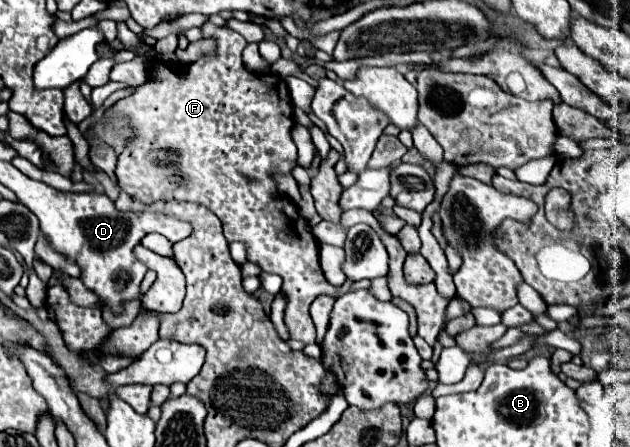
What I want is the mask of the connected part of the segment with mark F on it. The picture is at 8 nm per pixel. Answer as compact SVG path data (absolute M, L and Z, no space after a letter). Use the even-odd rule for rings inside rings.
M206 23L202 25L202 37L208 39L216 39L216 55L208 55L208 57L200 57L196 63L192 63L188 67L188 75L180 73L180 71L174 71L174 67L166 65L166 63L156 63L154 69L150 71L150 81L146 85L140 85L140 87L132 87L130 91L134 91L130 97L118 101L114 107L110 107L106 111L106 117L110 119L116 119L120 115L128 117L130 119L130 129L134 133L134 137L130 139L130 145L124 149L124 153L118 157L118 167L116 167L116 177L118 177L118 185L122 191L126 191L128 195L132 195L134 199L142 201L142 203L154 203L154 201L166 201L166 199L178 199L178 201L194 201L194 203L200 203L200 205L206 205L220 221L222 221L222 229L224 229L224 237L228 241L242 241L248 245L248 261L254 261L262 267L262 271L266 273L276 273L284 279L284 285L282 285L282 295L288 299L288 305L286 305L286 315L284 315L284 323L290 331L290 337L292 339L298 339L302 343L314 343L316 341L316 329L314 329L314 323L312 323L312 317L310 317L310 303L326 293L326 295L336 295L336 293L344 293L350 289L350 281L344 283L344 287L336 289L332 287L322 269L320 269L320 263L318 263L318 243L314 239L312 233L306 231L306 219L300 217L296 205L292 201L288 201L286 197L282 197L276 189L276 183L272 179L270 173L290 173L296 165L296 145L292 141L292 127L294 127L294 109L292 109L292 99L288 95L288 85L286 81L280 77L280 75L274 75L274 73L254 73L254 71L248 71L244 65L242 65L242 51L244 47L248 45L246 39L232 31L232 29L224 29L224 27L216 27L214 23ZM166 151L170 151L170 155L174 155L174 163L158 163L158 159L162 159L162 155L166 155Z

